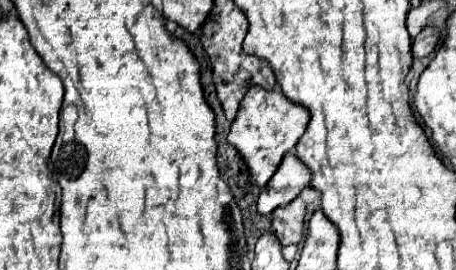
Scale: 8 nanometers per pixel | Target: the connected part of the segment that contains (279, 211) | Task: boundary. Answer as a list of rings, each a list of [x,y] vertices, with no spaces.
[[[302,196],[294,198],[286,206],[278,206],[272,212],[272,228],[276,236],[280,238],[282,246],[298,244],[304,238],[304,216],[306,216],[306,204]]]

